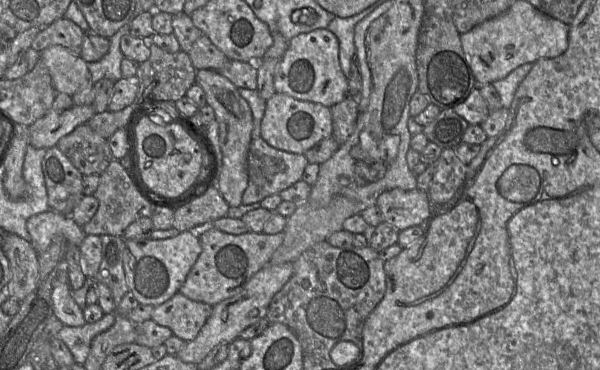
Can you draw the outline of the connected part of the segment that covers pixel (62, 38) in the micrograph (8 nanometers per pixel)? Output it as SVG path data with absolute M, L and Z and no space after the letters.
M62 17L39 30L31 43L38 52L51 45L61 45L75 55L81 53L84 31L73 21Z

